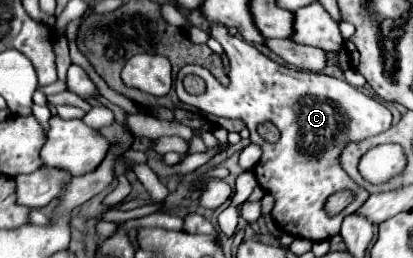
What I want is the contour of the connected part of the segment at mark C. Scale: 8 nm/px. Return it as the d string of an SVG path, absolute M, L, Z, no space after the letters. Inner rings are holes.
M212 24L210 36L218 40L228 54L230 84L222 86L202 66L186 65L178 72L174 84L178 98L204 114L240 118L250 130L250 140L254 144L260 144L264 150L260 162L254 166L254 176L258 184L276 200L272 210L274 224L294 238L306 238L312 242L330 240L340 232L342 218L356 212L370 196L340 168L338 154L350 140L362 140L388 130L392 124L390 110L382 102L362 94L348 82L336 80L326 74L288 68L270 60L250 42L232 36L222 24ZM186 74L202 76L206 80L206 92L200 96L188 94L182 86L182 78ZM266 120L274 122L280 130L280 140L276 144L266 142L256 132L258 124ZM340 188L352 188L356 192L356 200L346 208L344 214L328 216L324 212L324 202Z

